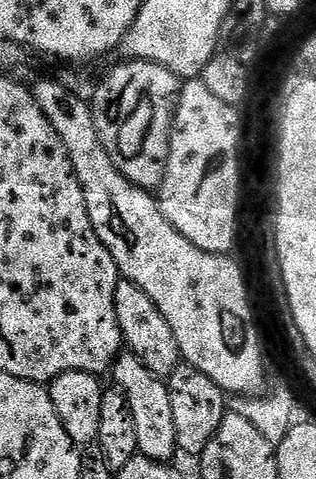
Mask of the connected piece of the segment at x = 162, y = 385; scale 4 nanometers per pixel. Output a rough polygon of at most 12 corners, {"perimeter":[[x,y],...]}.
{"perimeter":[[131,352],[110,374],[128,395],[143,453],[178,447],[165,379]]}

